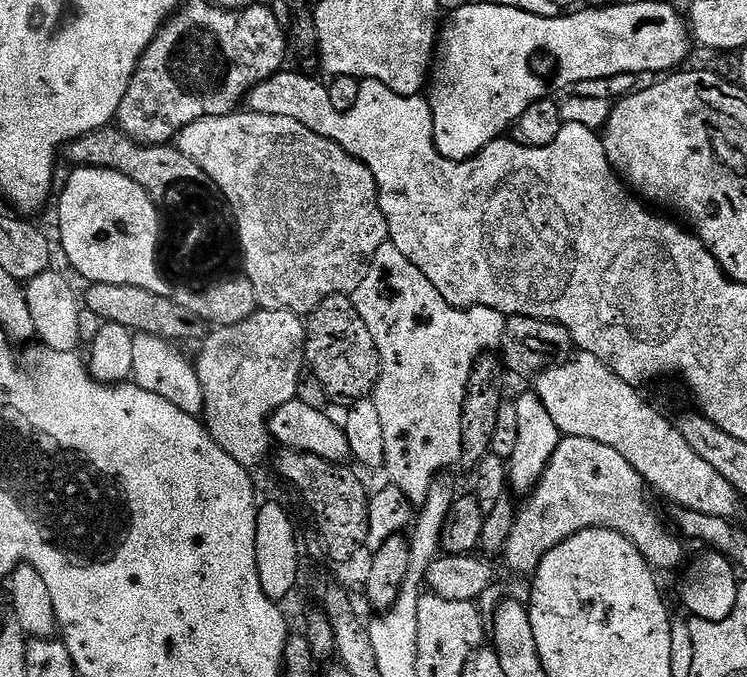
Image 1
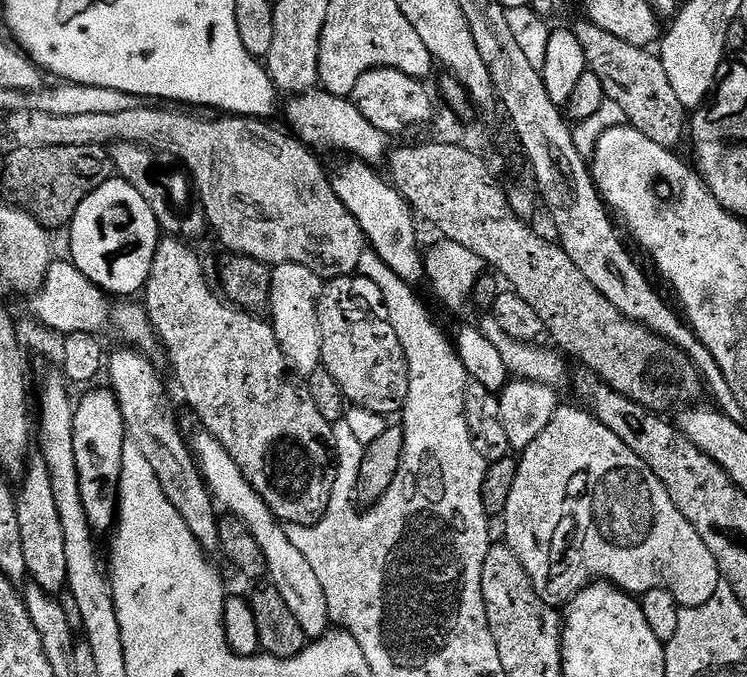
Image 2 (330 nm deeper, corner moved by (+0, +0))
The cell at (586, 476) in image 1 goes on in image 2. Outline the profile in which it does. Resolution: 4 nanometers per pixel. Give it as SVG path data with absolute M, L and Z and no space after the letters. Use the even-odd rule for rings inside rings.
M557 407L554 418L526 451L518 456L518 478L510 490L510 502L502 517L504 536L508 548L522 562L526 574L542 597L549 595L552 583L560 576L560 564L569 560L568 584L579 590L590 578L613 584L623 592L643 594L650 590L670 590L681 608L702 606L714 598L722 577L714 554L706 550L706 542L698 538L698 530L682 518L678 506L670 498L666 486L614 434L606 430L591 412L583 407Z

